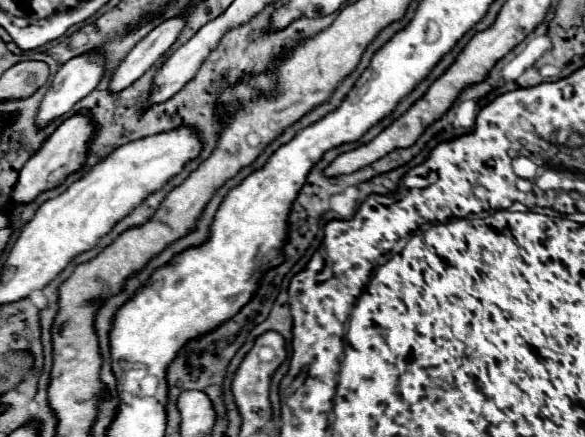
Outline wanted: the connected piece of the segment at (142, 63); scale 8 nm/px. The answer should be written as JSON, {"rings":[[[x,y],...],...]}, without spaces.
{"rings":[[[185,17],[165,19],[163,23],[159,23],[119,63],[119,67],[115,69],[115,73],[111,77],[109,91],[111,93],[119,93],[119,91],[127,89],[129,85],[133,85],[151,65],[155,65],[155,61],[159,61],[165,55],[165,51],[175,43],[175,39],[179,37],[183,27],[185,27]]]}

